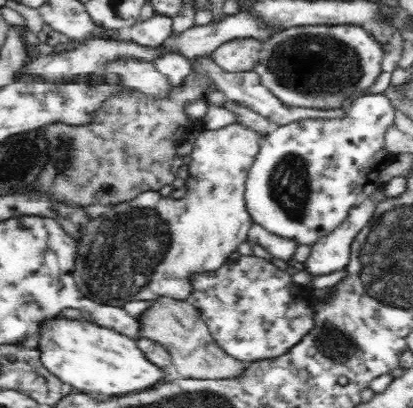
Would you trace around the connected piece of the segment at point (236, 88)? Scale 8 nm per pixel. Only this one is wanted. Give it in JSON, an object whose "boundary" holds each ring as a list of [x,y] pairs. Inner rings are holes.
{"boundary":[[[210,56],[194,57],[192,59],[192,70],[206,73],[214,79],[214,83],[219,86],[218,90],[226,96],[227,101],[234,101],[240,105],[251,108],[258,114],[265,116],[271,122],[275,122],[278,125],[288,124],[289,122],[302,119],[303,117],[341,117],[343,111],[338,107],[334,108],[306,108],[298,106],[287,106],[284,102],[281,102],[274,94],[270,93],[270,90],[266,86],[262,85],[260,81],[260,75],[254,71],[242,71],[242,72],[226,72],[222,70]]]}

